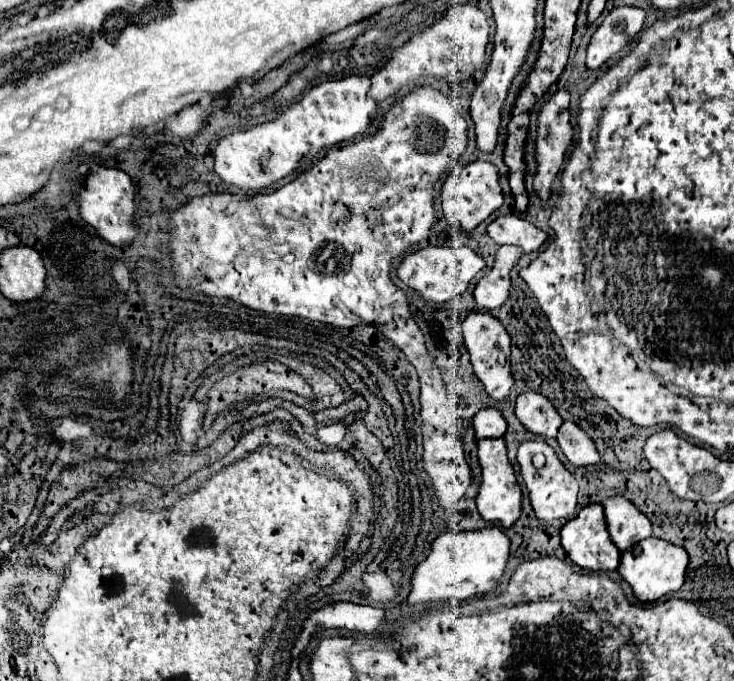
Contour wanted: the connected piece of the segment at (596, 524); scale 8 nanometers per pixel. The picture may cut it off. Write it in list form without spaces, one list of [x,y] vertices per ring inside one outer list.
[[[588,504],[586,508],[580,510],[580,514],[572,520],[568,520],[562,526],[562,548],[566,550],[568,558],[578,564],[584,570],[592,572],[608,572],[616,570],[620,564],[620,550],[612,544],[610,534],[606,530],[606,520],[604,520],[604,510],[600,504]]]

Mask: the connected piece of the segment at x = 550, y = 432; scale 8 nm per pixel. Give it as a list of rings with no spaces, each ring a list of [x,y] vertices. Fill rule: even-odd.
[[[524,392],[516,398],[516,418],[526,430],[544,438],[556,438],[562,424],[562,418],[552,402],[538,392]]]

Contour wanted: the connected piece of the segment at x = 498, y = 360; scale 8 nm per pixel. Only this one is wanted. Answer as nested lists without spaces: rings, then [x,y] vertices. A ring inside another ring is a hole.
[[[470,312],[466,320],[460,324],[462,338],[466,344],[466,350],[470,352],[470,362],[474,368],[474,374],[484,384],[484,390],[494,400],[506,400],[514,386],[514,378],[510,372],[510,338],[500,320],[496,320],[490,314],[482,312]]]

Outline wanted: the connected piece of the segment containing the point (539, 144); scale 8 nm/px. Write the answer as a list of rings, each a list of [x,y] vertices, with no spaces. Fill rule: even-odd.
[[[558,90],[552,94],[540,108],[538,112],[538,124],[536,124],[536,146],[534,146],[534,158],[538,162],[536,174],[534,174],[534,192],[546,200],[550,196],[550,186],[556,180],[562,164],[564,164],[564,154],[572,142],[572,126],[570,126],[570,112],[568,112],[568,102],[570,94],[566,90]]]

